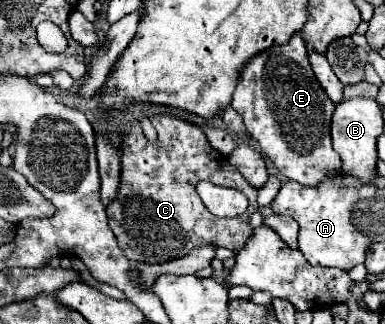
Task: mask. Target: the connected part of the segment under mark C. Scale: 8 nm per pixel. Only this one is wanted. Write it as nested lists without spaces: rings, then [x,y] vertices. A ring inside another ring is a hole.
[[[157,116],[151,122],[159,134],[155,144],[143,136],[139,122],[129,124],[125,152],[121,156],[121,186],[115,202],[107,206],[109,228],[113,230],[123,254],[133,262],[163,264],[185,256],[189,250],[203,244],[239,252],[253,234],[249,216],[259,208],[257,190],[227,162],[227,158],[211,148],[199,126],[169,116]],[[199,180],[241,190],[249,198],[247,212],[235,218],[213,216],[195,192]]]

